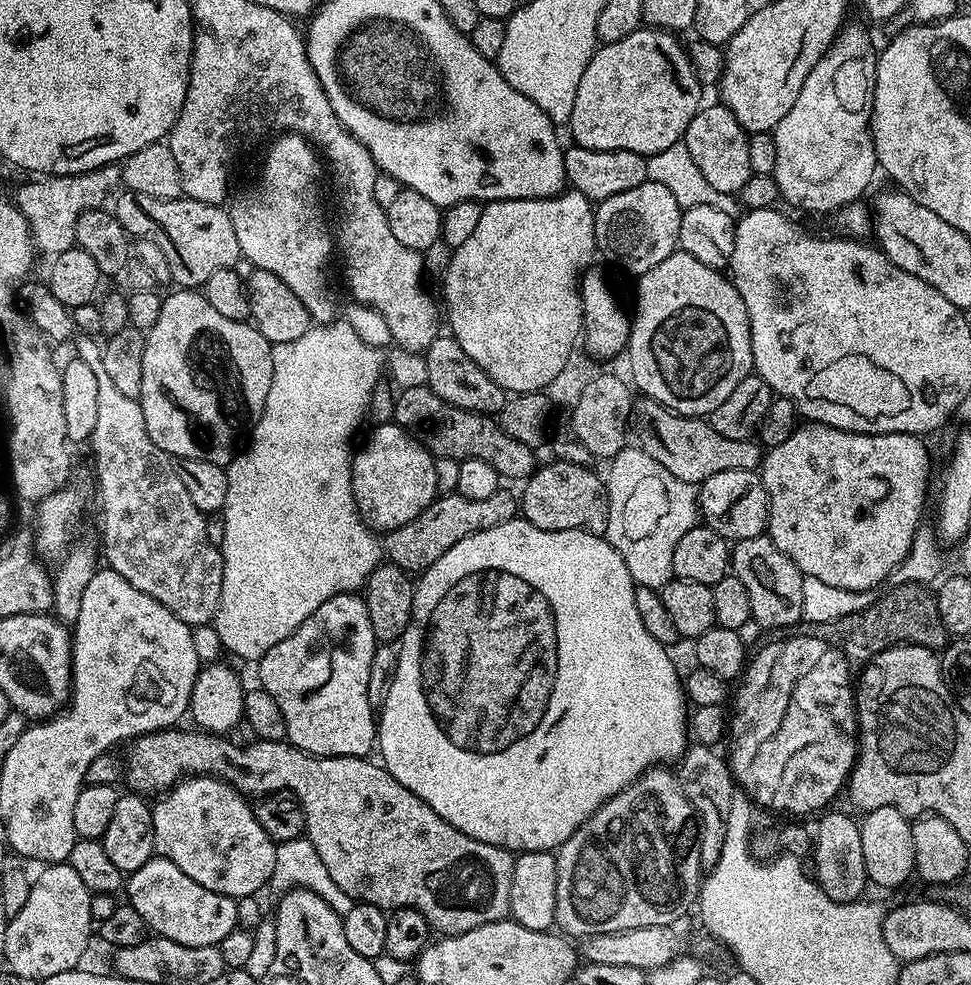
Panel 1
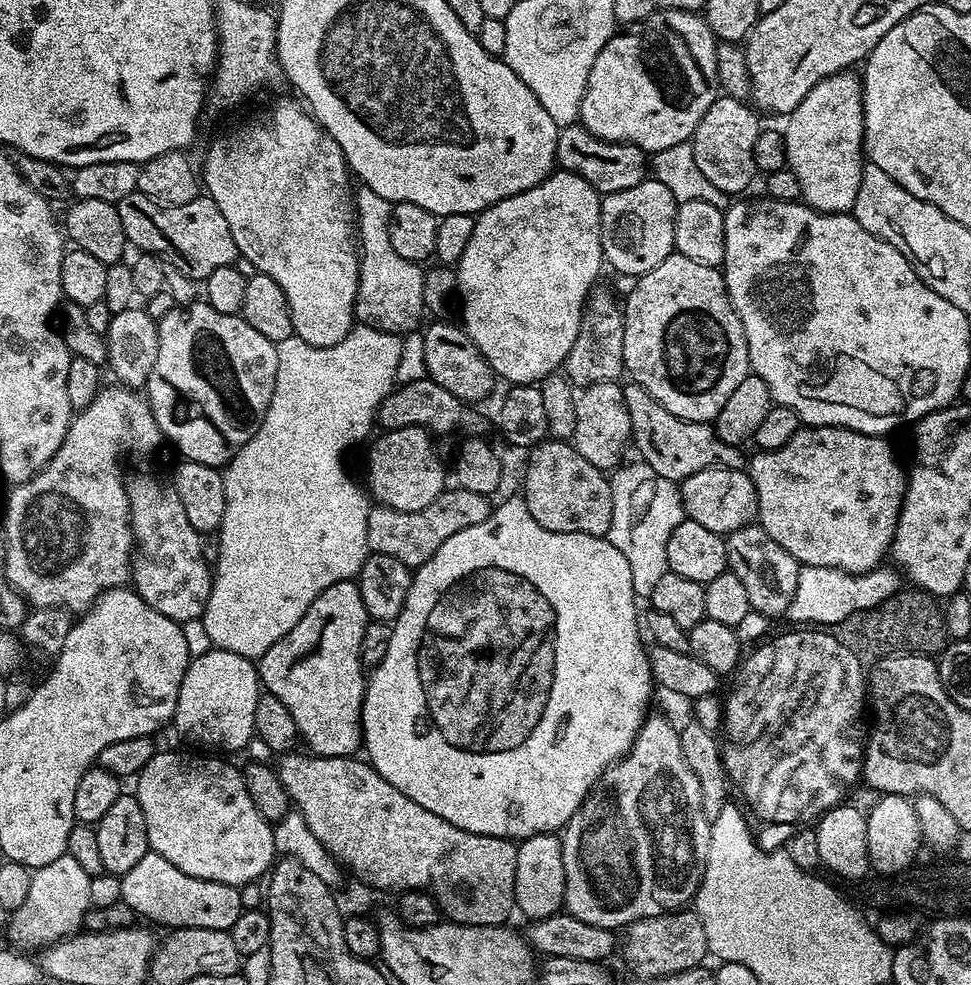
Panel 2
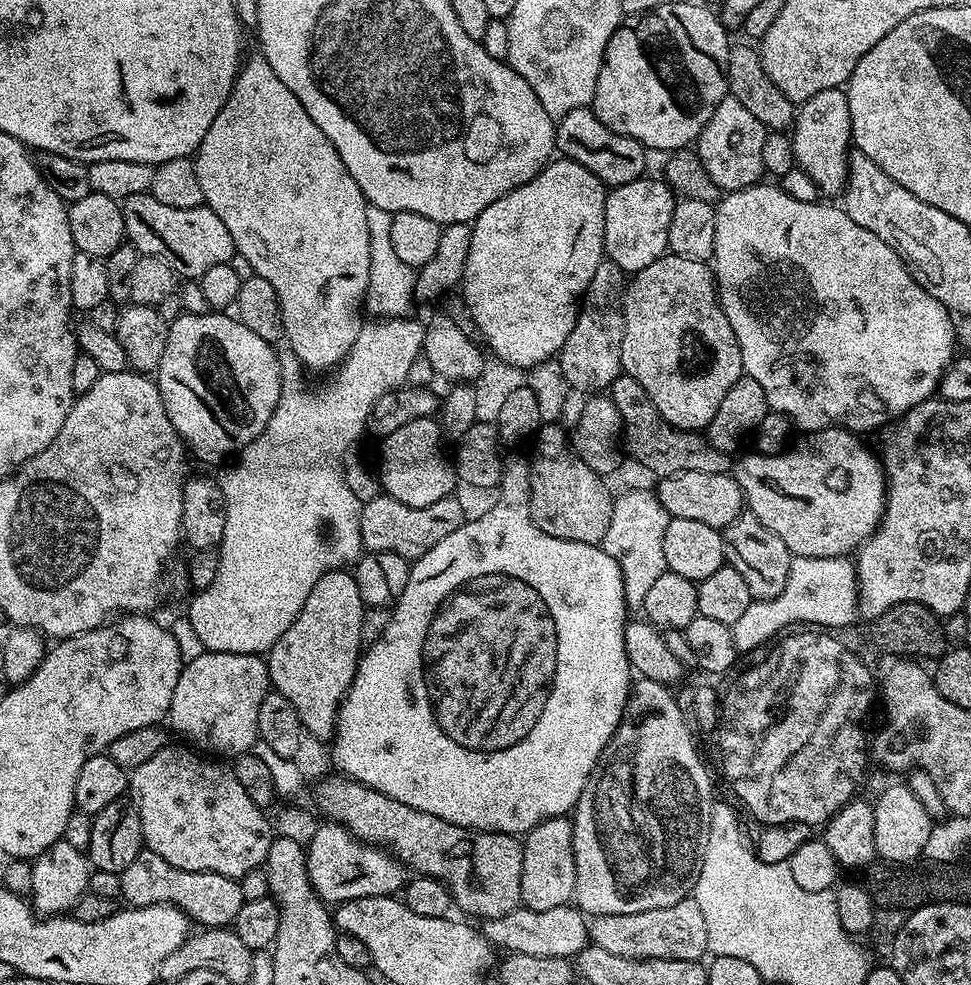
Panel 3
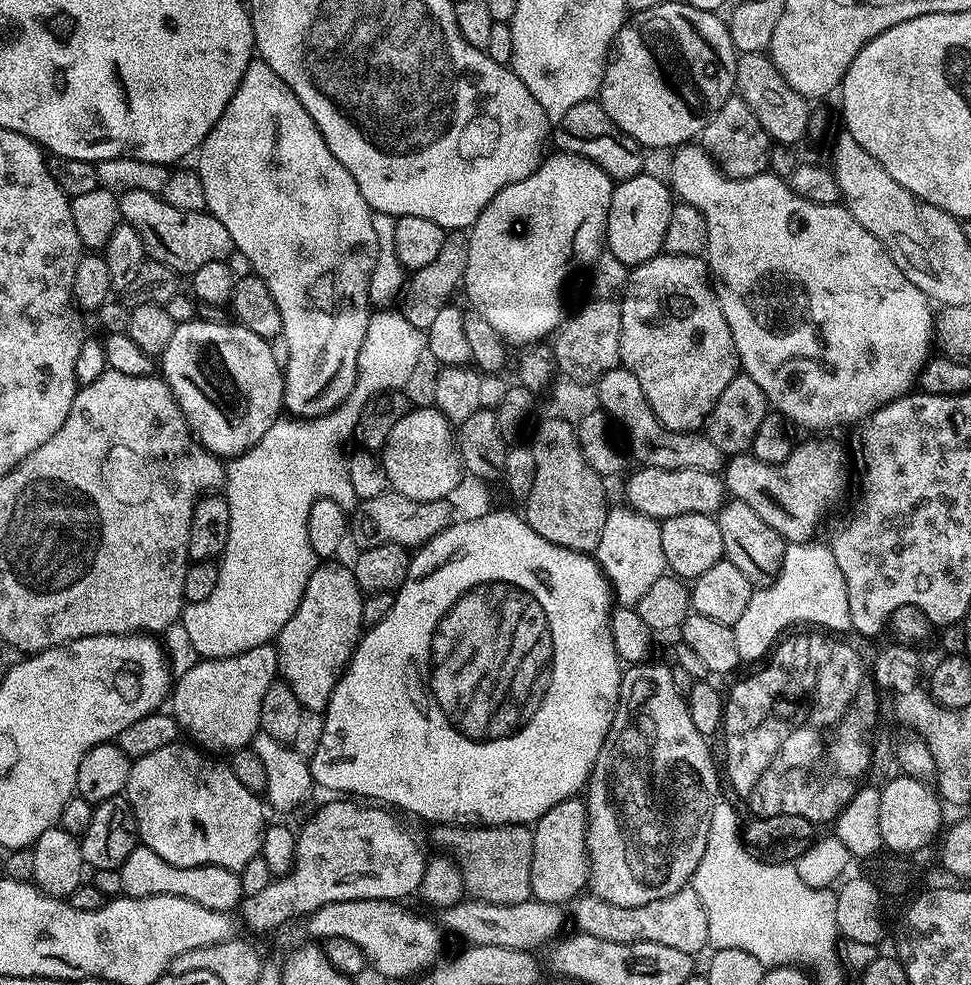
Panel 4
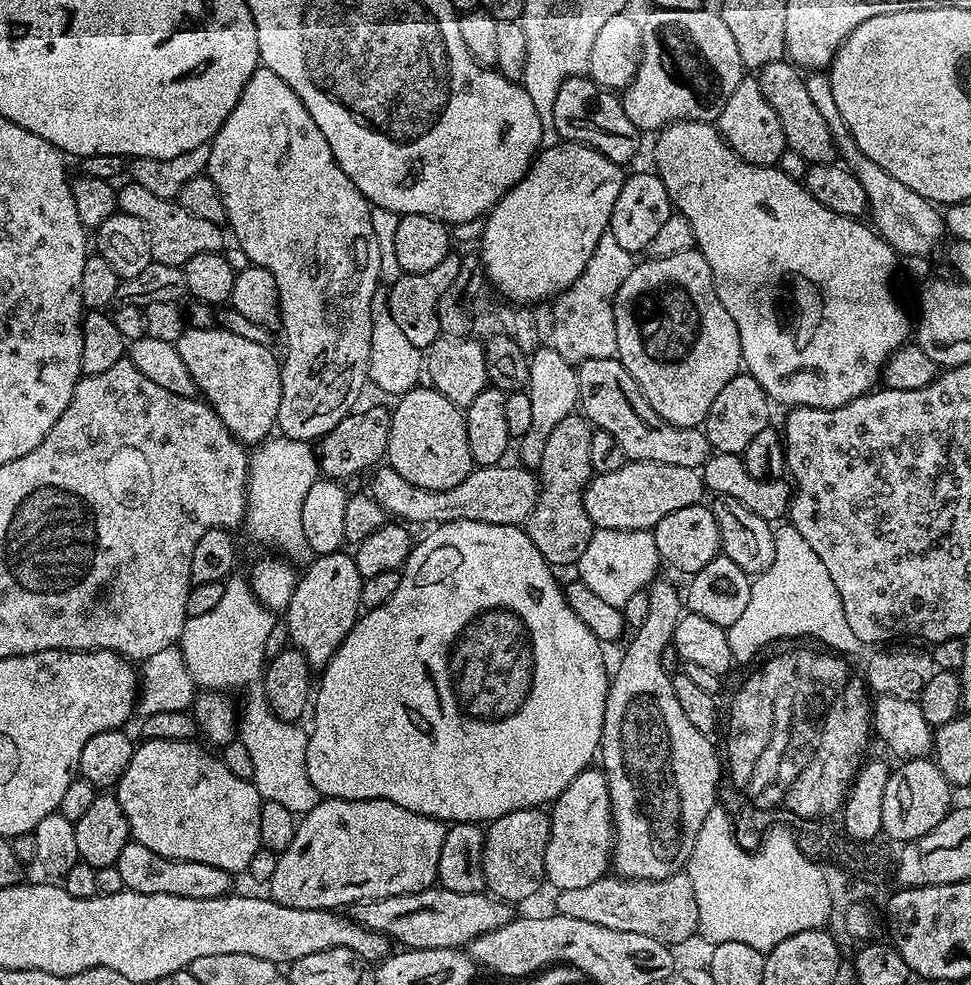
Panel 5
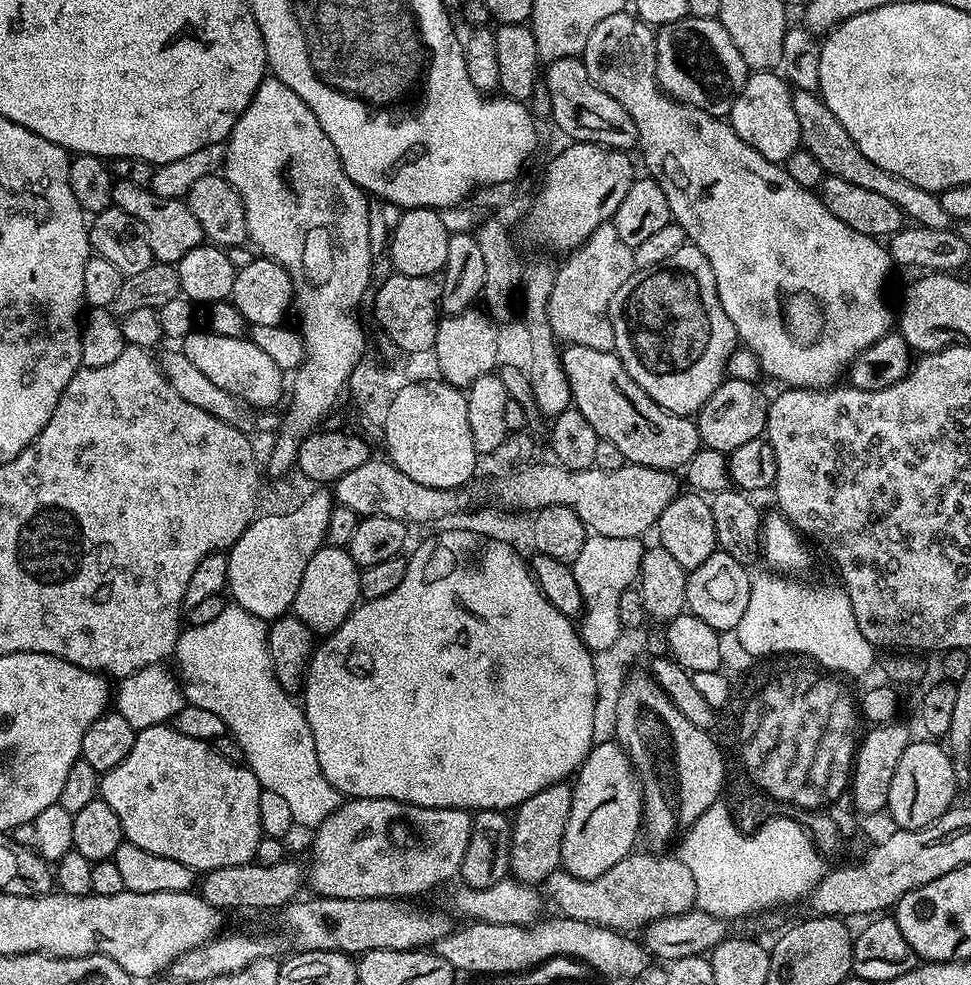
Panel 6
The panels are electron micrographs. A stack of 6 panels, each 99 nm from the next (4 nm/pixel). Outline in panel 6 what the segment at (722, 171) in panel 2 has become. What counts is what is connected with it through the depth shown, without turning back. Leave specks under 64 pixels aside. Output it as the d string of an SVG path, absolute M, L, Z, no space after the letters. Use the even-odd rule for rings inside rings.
M779 71L752 72L738 98L734 98L734 106L726 117L734 134L738 134L738 138L742 138L746 146L758 150L758 154L762 154L762 158L766 158L771 164L783 165L790 154L801 147L798 114L794 114L792 93L788 81Z

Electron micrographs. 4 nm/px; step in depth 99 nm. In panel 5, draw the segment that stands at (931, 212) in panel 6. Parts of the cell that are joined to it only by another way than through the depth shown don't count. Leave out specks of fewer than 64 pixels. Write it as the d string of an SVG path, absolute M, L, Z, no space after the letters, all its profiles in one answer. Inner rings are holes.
M782 59L759 69L758 79L762 94L766 94L766 102L774 106L774 114L778 114L778 122L782 122L785 145L791 151L802 154L809 164L833 163L838 156L836 143L830 134L830 126L826 126L826 118L822 118L818 106L814 106L806 90L806 79L801 69L787 59Z

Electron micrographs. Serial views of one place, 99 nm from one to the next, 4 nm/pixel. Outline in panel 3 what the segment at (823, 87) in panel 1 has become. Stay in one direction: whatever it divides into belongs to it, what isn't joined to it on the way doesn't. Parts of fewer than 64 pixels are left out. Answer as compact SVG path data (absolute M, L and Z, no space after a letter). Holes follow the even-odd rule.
M841 89L820 91L801 103L791 131L797 167L810 175L825 197L841 195L847 187L848 158L852 148L852 120L847 95Z

